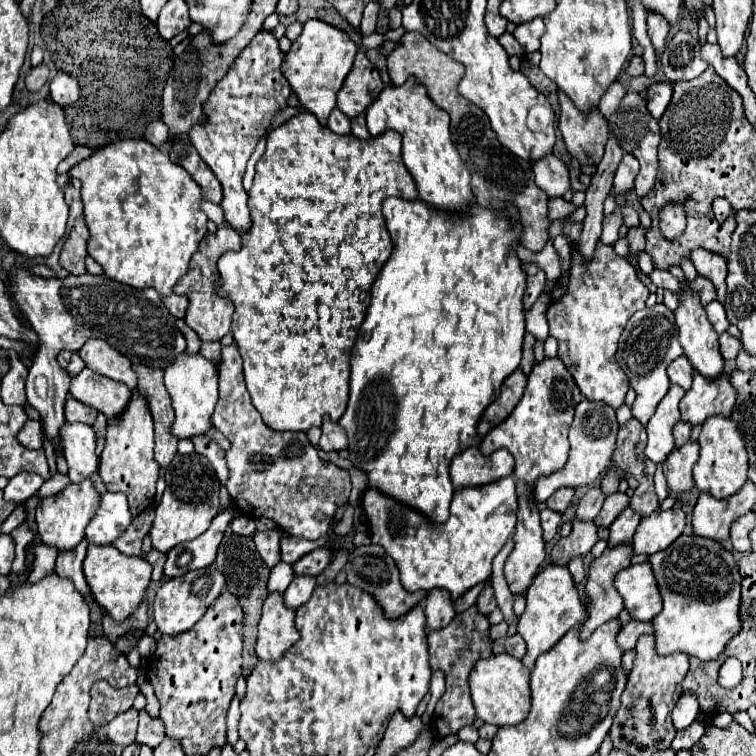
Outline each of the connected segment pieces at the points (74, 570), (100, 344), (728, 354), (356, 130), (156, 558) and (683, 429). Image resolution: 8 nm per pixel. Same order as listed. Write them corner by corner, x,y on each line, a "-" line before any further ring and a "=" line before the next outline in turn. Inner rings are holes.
82,541
74,551
70,553
58,553
58,559
56,559
56,571
62,579
70,579
76,587
78,593
82,595
92,595
90,593
90,587
84,579
84,573
82,573
82,561
86,557
86,547
88,547
88,541
=
88,339
88,343
84,343
84,347
80,349
80,357
88,367
92,367
92,371
122,381
130,389
136,387
136,373
130,359
104,343
104,339
=
722,333
722,335
720,335
720,351
722,351
724,359
730,361
730,359
734,359
734,357
738,355
738,351
740,351
740,341
734,339
734,337
730,337
728,333
=
364,113
356,115
356,119
350,119
350,123
352,123
352,135
356,135
360,139
368,139
370,137
370,133
366,129
366,117
364,117
=
152,549
148,555
146,555
146,561
152,565
152,581
160,581
162,579
162,567
164,567
164,561
166,561
166,555
=
678,423
674,427
674,443
676,443
676,447
682,447
684,443
690,441
690,429
692,427
688,423

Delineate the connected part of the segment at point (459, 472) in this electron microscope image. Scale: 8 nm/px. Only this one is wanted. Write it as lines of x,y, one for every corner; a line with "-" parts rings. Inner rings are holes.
468,447
456,459
450,467
450,477
456,489
468,487
468,485
486,485
492,481
498,481
502,477
512,475
514,471
514,459
510,451
498,449
492,455
482,455
478,447

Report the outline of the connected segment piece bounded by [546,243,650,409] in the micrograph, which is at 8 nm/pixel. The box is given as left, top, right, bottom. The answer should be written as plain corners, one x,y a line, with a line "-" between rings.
598,243
590,267
582,267
582,257
572,247
572,277
564,299
554,301
548,311
550,335
558,339
558,359
564,361
572,373
582,395
590,401
602,401
614,409
624,405
624,397
630,389
628,377
616,363
618,339
628,319
644,309
644,301
650,291
638,279
636,269
626,257
614,253
612,247

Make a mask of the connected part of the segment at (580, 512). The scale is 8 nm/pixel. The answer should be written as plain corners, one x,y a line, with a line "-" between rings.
598,487
590,489
578,503
578,509
576,509
576,515
574,519
580,519
580,521
592,521
596,517
596,513
600,511
604,503
604,495
600,493

